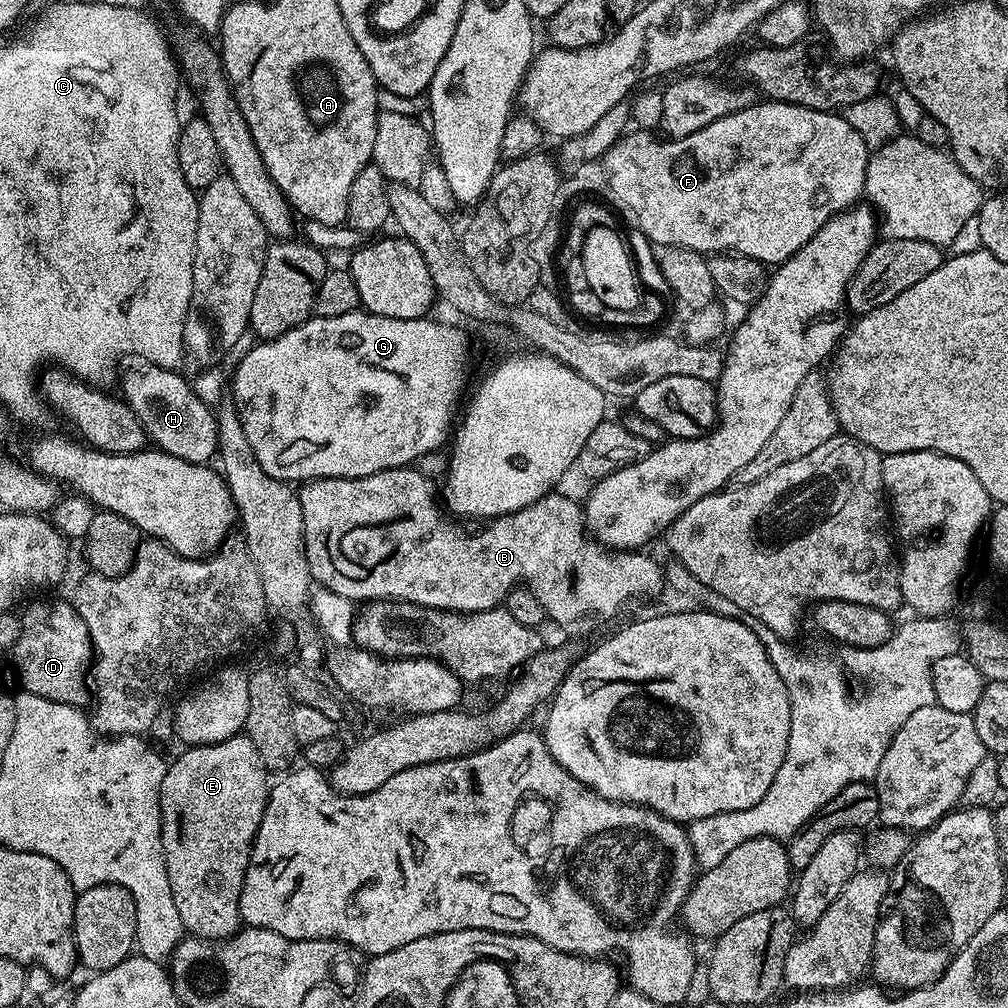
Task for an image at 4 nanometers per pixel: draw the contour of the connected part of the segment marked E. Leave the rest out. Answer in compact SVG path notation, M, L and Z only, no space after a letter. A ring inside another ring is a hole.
M246 734L226 738L214 745L185 747L183 751L173 764L171 761L165 767L160 787L160 837L166 874L170 878L170 894L174 894L174 906L178 906L178 918L182 918L185 933L204 940L227 940L242 927L240 891L252 843L268 805L270 773Z

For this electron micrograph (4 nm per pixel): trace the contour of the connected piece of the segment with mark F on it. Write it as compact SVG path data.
M765 99L764 104L754 102L749 108L738 110L734 114L726 114L726 118L718 118L710 122L702 130L694 130L694 134L679 138L663 138L656 141L651 131L632 130L621 136L616 144L610 146L602 157L605 170L607 195L616 199L625 208L624 216L645 236L653 240L656 246L679 246L689 248L701 254L735 254L738 257L749 256L761 260L766 266L775 266L786 262L795 252L802 250L814 234L831 216L837 216L846 208L851 208L865 195L867 162L870 155L868 143L858 130L843 115L820 106L809 106L804 102Z

